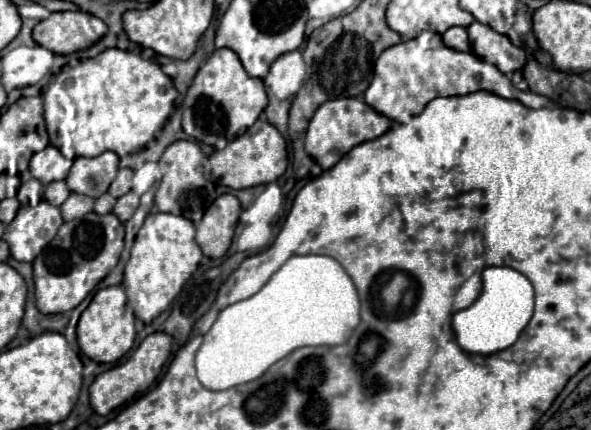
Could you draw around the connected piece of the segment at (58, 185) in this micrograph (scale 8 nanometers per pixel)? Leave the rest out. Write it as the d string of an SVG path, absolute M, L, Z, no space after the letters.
M50 182L50 184L44 188L44 198L46 198L52 206L62 206L68 196L70 196L70 190L68 190L66 182Z

